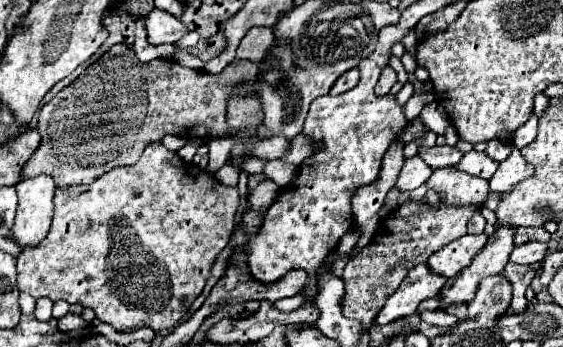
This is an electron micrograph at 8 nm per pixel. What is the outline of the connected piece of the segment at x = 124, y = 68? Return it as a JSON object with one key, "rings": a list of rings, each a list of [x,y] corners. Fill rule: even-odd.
{"rings":[[[121,47],[123,51],[119,55],[109,55],[95,61],[71,85],[67,85],[49,103],[43,105],[37,125],[37,131],[43,139],[39,149],[23,167],[21,179],[47,173],[55,177],[57,187],[93,183],[113,167],[135,163],[147,143],[161,141],[167,133],[187,139],[231,139],[231,133],[227,131],[227,103],[235,91],[253,87],[259,73],[257,63],[237,59],[237,63],[227,65],[219,75],[211,75],[205,71],[183,67],[173,59],[155,59],[149,63],[141,63],[131,47]]]}

